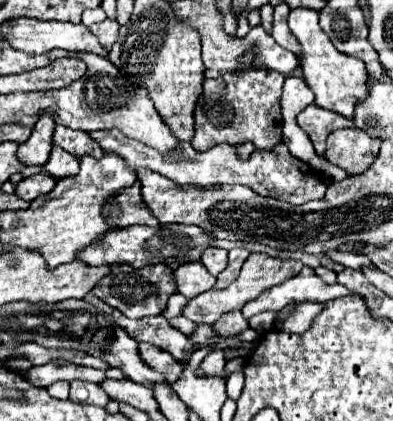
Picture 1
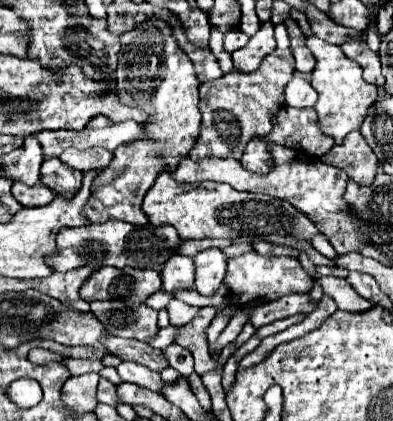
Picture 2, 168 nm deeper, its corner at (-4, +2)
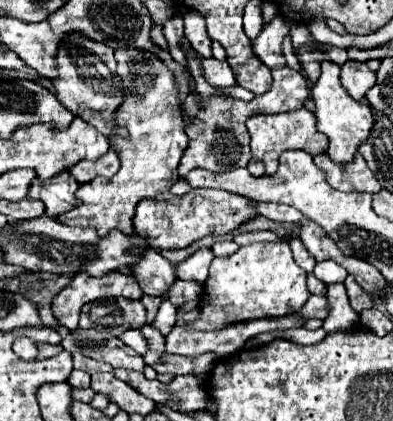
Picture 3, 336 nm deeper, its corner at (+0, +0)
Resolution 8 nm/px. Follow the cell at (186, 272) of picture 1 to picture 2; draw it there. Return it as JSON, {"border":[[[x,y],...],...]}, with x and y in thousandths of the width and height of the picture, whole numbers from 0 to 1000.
{"border":[[[466,606],[430,610],[415,625],[415,639],[410,639],[405,653],[410,653],[410,667],[415,667],[415,691],[491,686],[491,658],[496,658],[491,615],[466,610]]]}

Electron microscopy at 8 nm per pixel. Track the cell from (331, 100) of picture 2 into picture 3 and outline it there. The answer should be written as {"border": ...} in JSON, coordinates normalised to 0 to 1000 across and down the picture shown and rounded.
{"border":[[[822,145],[817,150],[817,183],[807,197],[791,207],[791,235],[802,245],[802,278],[807,278],[807,306],[832,321],[837,330],[837,354],[832,368],[852,387],[878,387],[893,382],[908,349],[939,325],[939,306],[949,302],[949,268],[944,254],[929,240],[903,240],[878,207],[868,202],[868,154],[847,145]]]}

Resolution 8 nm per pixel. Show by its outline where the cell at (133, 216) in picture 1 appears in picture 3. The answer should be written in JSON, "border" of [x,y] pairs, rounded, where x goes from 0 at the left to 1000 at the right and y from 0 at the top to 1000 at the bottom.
{"border":[[[298,116],[293,140],[298,178],[308,178],[318,216],[344,216],[313,226],[308,254],[288,264],[288,302],[313,302],[328,321],[272,325],[303,368],[308,401],[282,425],[252,420],[201,439],[201,482],[165,511],[145,515],[165,534],[242,539],[252,558],[272,558],[282,544],[338,553],[338,511],[349,482],[369,468],[389,468],[435,449],[435,439],[455,425],[455,378],[481,344],[466,268],[455,254],[455,207],[425,150],[405,145],[399,131],[379,131],[379,121],[349,116]]]}

